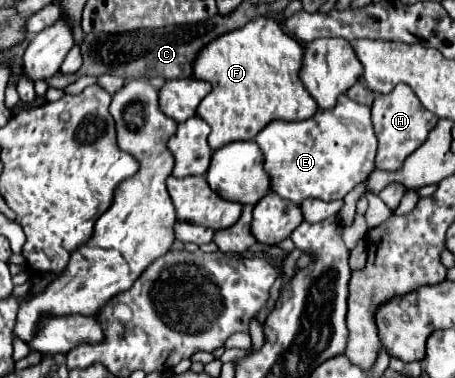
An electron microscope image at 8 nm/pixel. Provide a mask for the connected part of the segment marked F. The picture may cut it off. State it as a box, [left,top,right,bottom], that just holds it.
[194,17,318,151]

